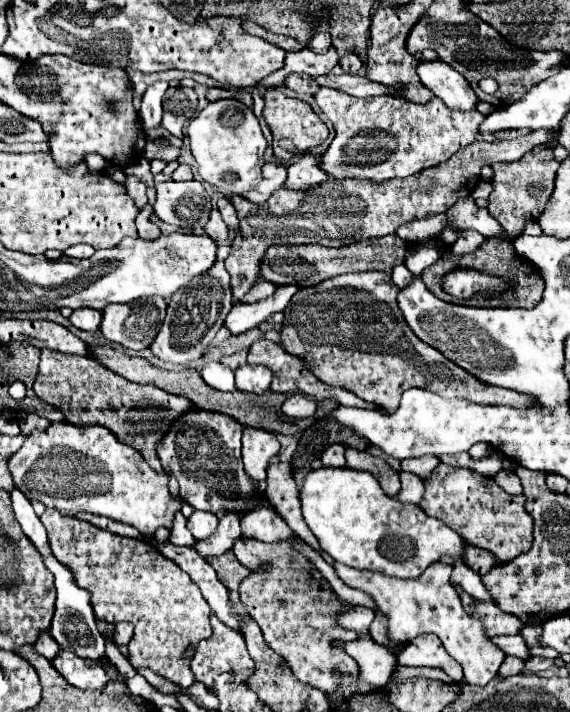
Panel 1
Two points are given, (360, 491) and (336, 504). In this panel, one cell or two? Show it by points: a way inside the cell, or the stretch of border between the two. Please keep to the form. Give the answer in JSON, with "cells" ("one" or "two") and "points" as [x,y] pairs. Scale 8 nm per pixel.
{"cells":"one","points":[[346,493]]}

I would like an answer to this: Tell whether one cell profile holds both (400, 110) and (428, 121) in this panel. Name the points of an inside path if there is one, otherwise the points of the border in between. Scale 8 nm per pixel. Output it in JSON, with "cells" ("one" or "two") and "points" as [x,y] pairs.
{"cells":"one","points":[[412,122]]}

